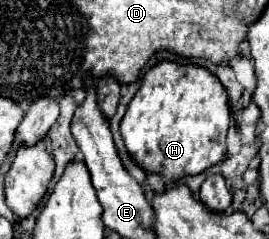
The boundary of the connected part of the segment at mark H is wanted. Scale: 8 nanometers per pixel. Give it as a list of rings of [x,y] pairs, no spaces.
[[[161,61],[149,69],[141,81],[141,89],[131,99],[127,113],[121,121],[121,137],[131,159],[149,173],[163,177],[165,185],[183,179],[185,175],[199,175],[211,165],[225,159],[227,153],[227,129],[231,125],[231,111],[227,103],[227,91],[221,81],[199,65],[177,65]]]

